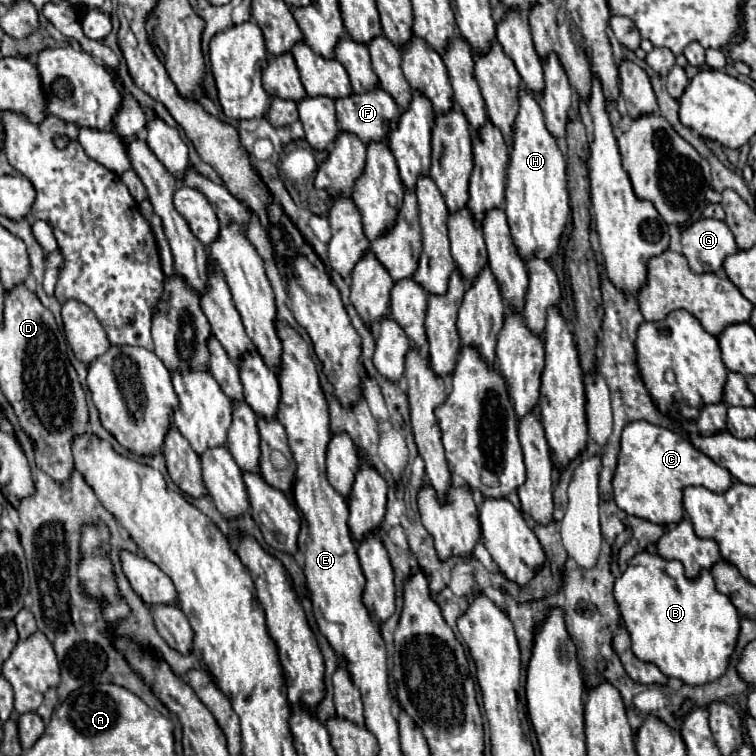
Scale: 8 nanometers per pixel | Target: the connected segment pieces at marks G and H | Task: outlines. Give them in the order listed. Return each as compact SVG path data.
M706 217L682 227L680 243L694 273L716 273L722 267L724 257L738 249L728 225L720 219Z
M526 87L518 91L520 109L512 127L512 147L506 171L506 217L514 245L522 259L532 255L550 259L570 213L566 191L566 159L558 147L556 137L546 129L542 109L534 93Z

